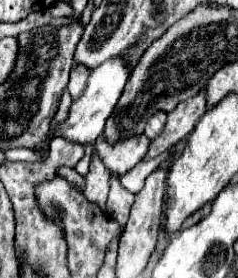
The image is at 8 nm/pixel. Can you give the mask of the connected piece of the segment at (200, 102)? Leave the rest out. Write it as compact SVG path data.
M198 93L198 97L192 97L190 101L182 101L174 111L168 113L166 127L156 139L152 139L144 161L152 159L152 157L158 157L162 151L166 151L166 149L174 147L178 141L186 139L194 131L198 119L204 113L206 113L204 93Z

